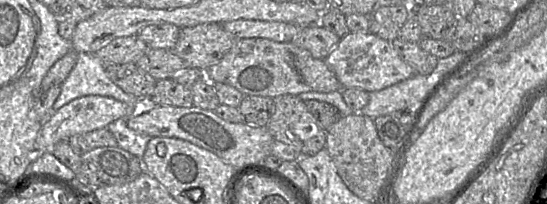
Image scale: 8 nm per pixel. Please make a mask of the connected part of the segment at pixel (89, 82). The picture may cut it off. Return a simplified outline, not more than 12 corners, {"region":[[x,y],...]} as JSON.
{"region":[[79,53],[53,104],[57,111],[87,95],[112,97],[132,114],[148,108],[116,85],[106,64]]}

